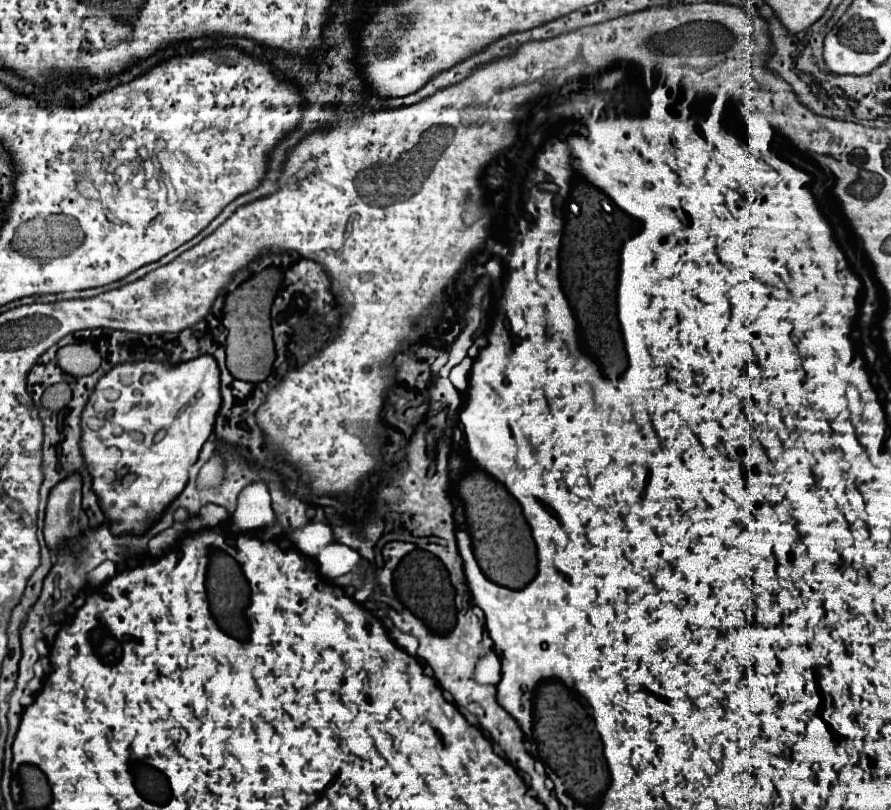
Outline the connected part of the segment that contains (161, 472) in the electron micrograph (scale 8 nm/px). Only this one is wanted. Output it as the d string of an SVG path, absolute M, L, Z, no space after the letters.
M198 356L194 360L188 360L188 362L182 362L182 364L168 364L168 362L150 362L150 360L144 360L144 362L134 362L134 364L118 364L114 366L106 378L100 378L100 382L96 384L84 412L82 412L82 454L84 454L84 460L88 464L88 470L92 474L92 488L100 500L100 506L106 514L106 522L112 530L112 534L124 534L124 532L130 532L130 534L142 534L148 524L152 520L156 520L164 508L184 490L186 482L188 482L188 470L190 466L196 462L198 458L198 452L202 448L202 444L208 440L208 436L212 434L214 430L214 420L216 420L216 414L220 410L220 370L218 370L218 362L214 356Z

